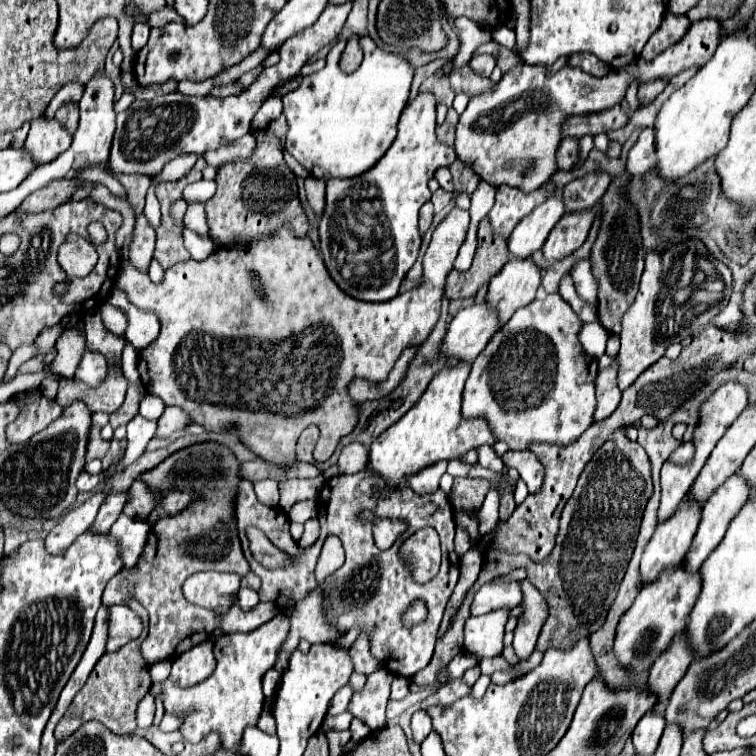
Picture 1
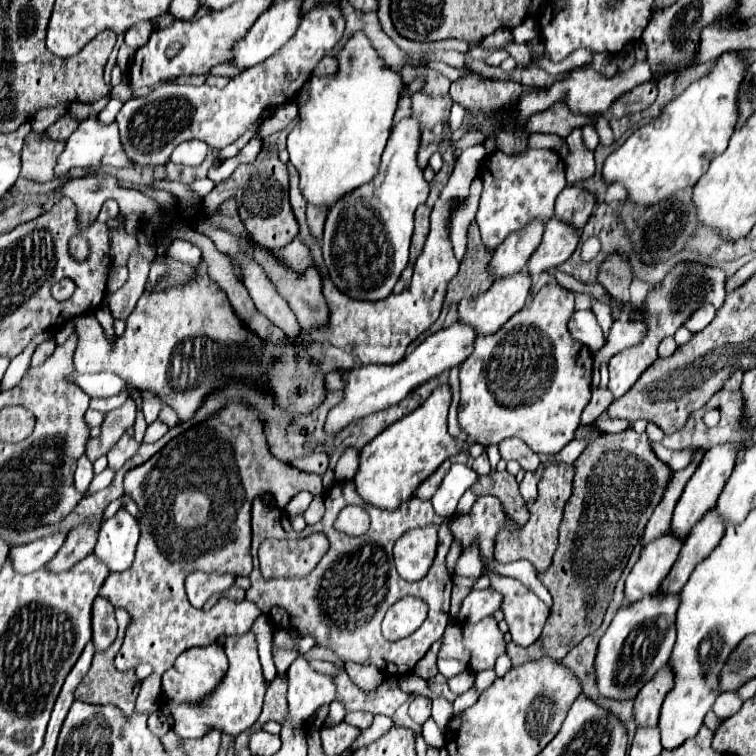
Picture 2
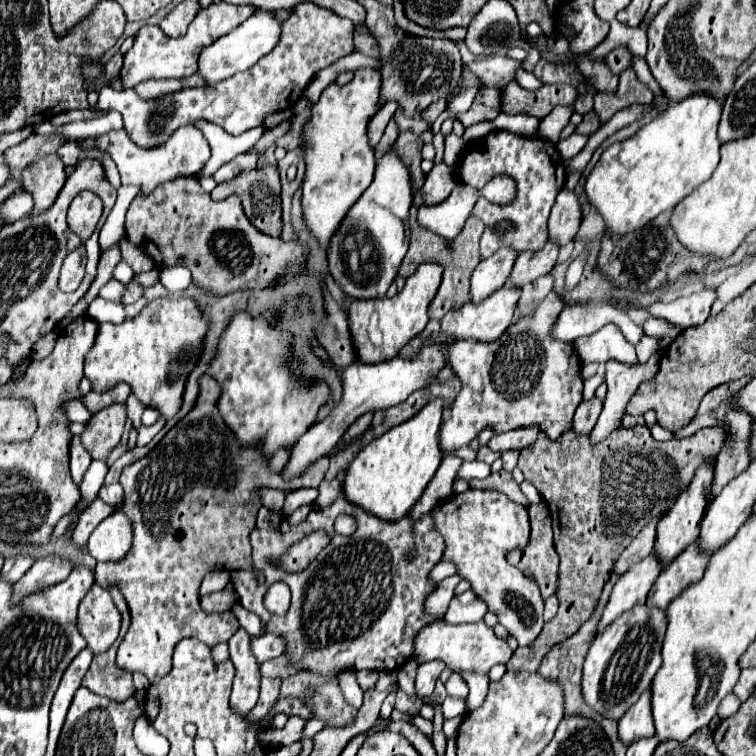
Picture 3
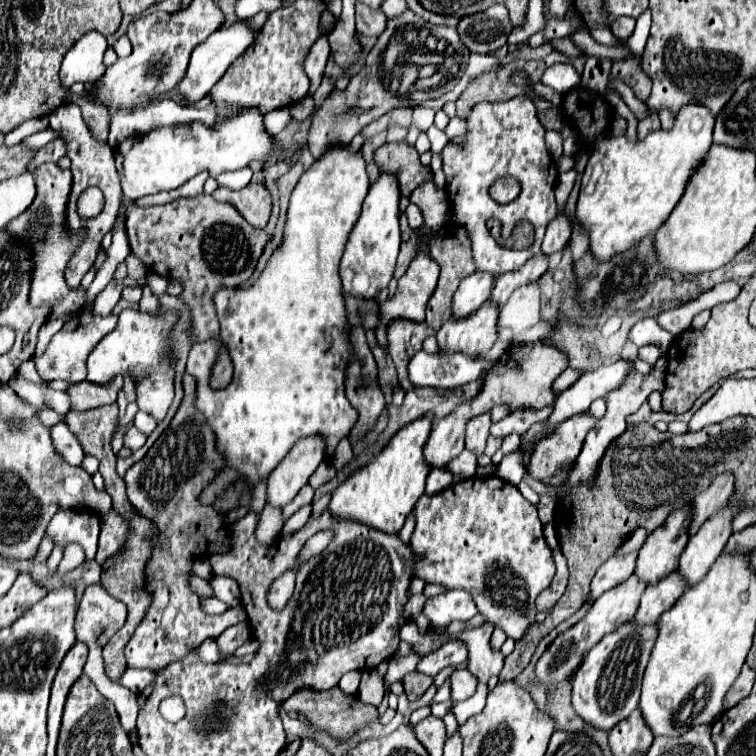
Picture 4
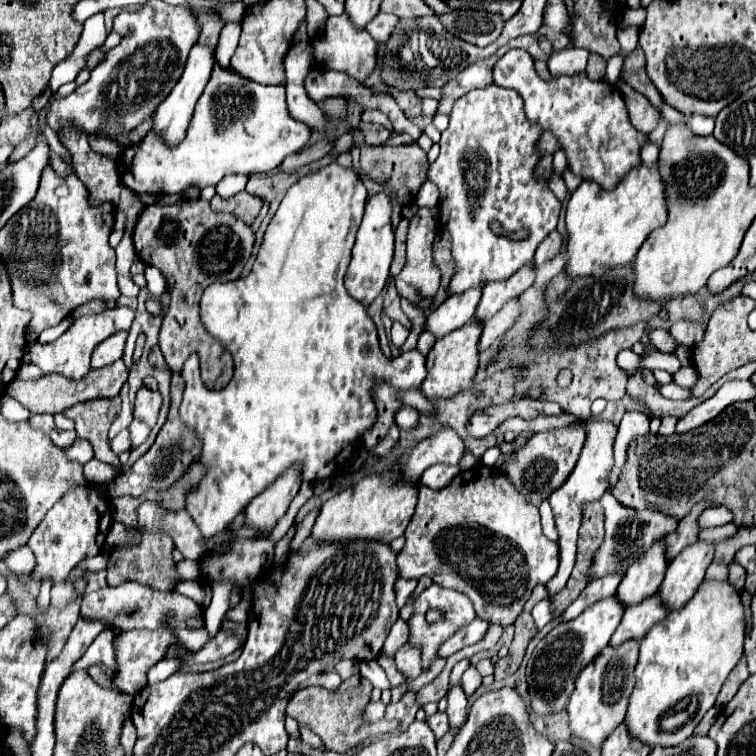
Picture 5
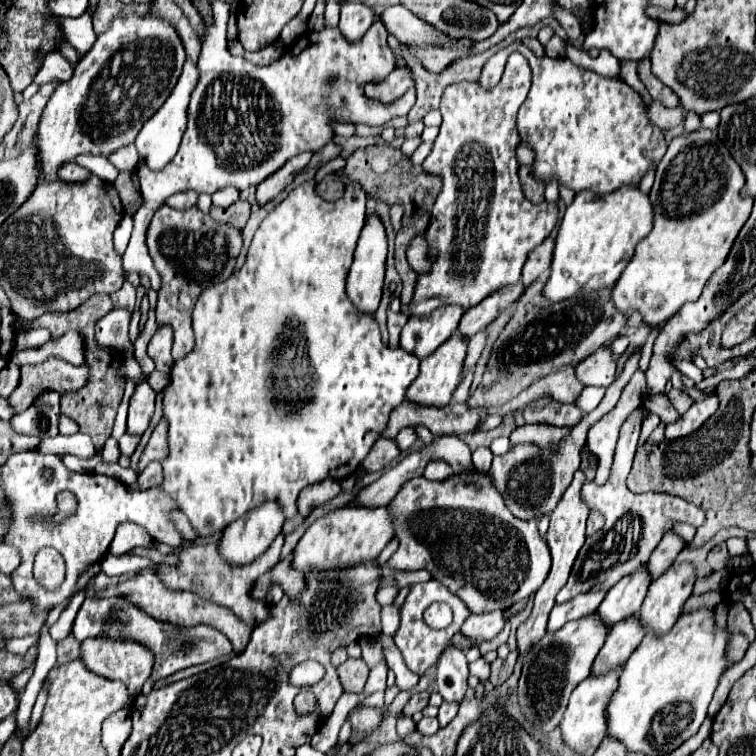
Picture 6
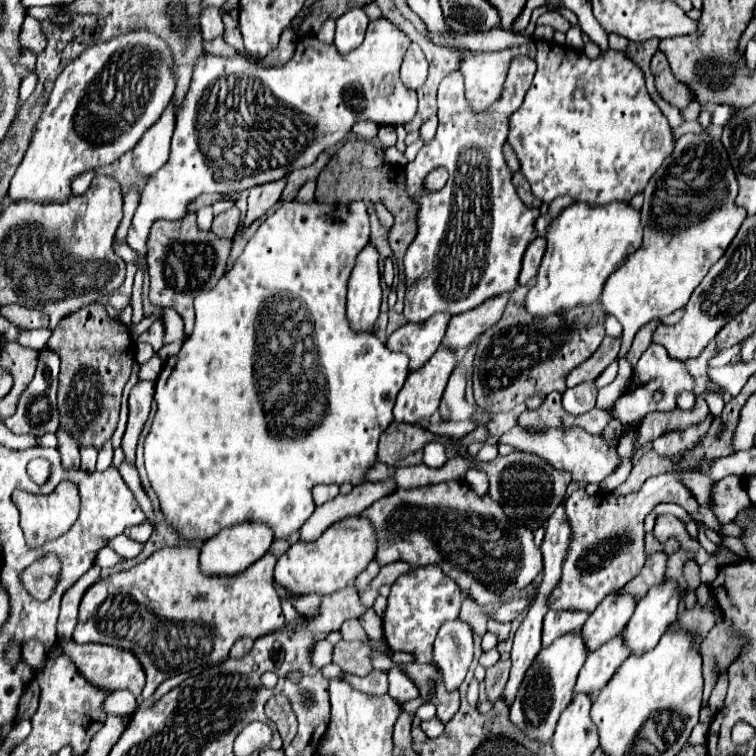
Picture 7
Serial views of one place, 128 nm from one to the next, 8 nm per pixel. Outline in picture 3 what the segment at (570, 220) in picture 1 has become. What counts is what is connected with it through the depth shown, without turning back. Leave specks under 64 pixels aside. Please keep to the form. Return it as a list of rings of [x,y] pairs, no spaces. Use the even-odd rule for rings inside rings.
[[[546,242],[546,246],[540,252],[522,252],[514,268],[504,284],[504,288],[522,288],[528,282],[534,282],[536,278],[548,274],[558,258],[558,246],[552,242]]]

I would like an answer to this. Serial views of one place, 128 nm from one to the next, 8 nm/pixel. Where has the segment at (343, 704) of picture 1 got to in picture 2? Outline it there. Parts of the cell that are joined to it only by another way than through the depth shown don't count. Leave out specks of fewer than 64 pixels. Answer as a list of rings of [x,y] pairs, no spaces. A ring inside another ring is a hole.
[[[335,699],[332,701],[330,704],[330,712],[327,716],[328,726],[333,727],[344,720],[346,711],[343,707],[340,700]]]

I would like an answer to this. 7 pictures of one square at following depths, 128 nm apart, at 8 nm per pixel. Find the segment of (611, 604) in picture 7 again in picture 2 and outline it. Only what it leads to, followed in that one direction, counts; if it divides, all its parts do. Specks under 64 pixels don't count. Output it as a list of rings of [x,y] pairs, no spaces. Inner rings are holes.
[[[732,442],[732,444],[720,444],[720,446],[714,446],[710,450],[706,450],[702,462],[698,464],[696,472],[692,474],[692,478],[688,480],[676,508],[674,508],[674,516],[672,516],[672,526],[670,526],[670,532],[674,538],[680,538],[684,540],[690,530],[694,528],[694,524],[700,520],[700,516],[704,516],[704,512],[708,512],[708,508],[714,508],[716,506],[716,500],[728,480],[728,476],[732,474],[734,470],[734,458],[736,458],[736,448],[740,444]]]

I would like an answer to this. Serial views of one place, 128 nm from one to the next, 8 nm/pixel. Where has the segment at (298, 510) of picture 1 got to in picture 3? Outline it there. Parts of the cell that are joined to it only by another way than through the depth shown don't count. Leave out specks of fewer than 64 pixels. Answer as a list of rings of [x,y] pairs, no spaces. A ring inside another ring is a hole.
[[[298,488],[298,490],[292,490],[286,494],[286,502],[284,502],[284,516],[290,516],[294,512],[294,508],[298,508],[300,504],[314,504],[318,496],[318,488]]]

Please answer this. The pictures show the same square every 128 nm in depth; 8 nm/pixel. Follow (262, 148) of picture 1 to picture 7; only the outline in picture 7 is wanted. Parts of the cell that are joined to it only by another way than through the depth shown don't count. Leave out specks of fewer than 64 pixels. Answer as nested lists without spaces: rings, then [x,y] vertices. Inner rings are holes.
[[[232,206],[230,210],[226,210],[224,214],[216,216],[214,222],[212,222],[212,232],[216,236],[222,236],[222,238],[232,238],[236,228],[240,224],[240,212],[236,206]]]

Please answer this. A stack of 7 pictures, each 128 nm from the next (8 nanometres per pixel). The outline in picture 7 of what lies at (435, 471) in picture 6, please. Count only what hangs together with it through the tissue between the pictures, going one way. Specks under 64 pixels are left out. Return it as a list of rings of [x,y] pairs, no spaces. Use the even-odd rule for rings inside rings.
[[[428,442],[424,446],[424,464],[430,468],[440,468],[446,462],[446,452],[440,442]]]

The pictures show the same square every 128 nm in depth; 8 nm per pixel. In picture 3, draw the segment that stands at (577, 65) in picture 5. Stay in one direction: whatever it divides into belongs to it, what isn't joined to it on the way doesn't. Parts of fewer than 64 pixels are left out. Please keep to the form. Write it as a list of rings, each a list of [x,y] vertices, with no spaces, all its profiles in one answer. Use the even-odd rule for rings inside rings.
[[[518,70],[516,82],[518,82],[520,86],[524,86],[526,90],[538,90],[538,88],[544,86],[544,82],[542,82],[540,78],[536,78],[532,72],[526,72],[526,70]]]

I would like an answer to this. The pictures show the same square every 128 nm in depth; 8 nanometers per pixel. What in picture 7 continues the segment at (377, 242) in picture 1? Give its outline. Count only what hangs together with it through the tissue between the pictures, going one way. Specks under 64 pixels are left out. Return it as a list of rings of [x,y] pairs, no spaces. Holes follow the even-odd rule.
[[[366,244],[356,258],[356,266],[348,280],[346,316],[354,332],[370,332],[380,316],[380,268],[378,250]]]

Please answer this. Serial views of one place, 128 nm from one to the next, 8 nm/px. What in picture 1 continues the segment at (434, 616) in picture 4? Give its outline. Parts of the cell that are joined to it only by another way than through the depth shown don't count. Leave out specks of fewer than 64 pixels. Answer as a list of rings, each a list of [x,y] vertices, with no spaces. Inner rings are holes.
[[[518,582],[508,584],[484,584],[476,594],[470,606],[472,616],[482,616],[500,608],[514,608],[520,604],[520,586]]]

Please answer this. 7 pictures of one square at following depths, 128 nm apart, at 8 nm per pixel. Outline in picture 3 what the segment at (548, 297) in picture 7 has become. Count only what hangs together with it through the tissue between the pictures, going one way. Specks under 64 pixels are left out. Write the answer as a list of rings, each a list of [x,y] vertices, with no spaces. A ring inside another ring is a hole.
[[[688,96],[680,104],[670,104],[664,114],[656,116],[632,138],[606,148],[586,178],[586,198],[604,218],[606,232],[624,236],[644,228],[662,212],[672,210],[696,186],[712,176],[718,166],[716,126],[722,104],[712,96]]]

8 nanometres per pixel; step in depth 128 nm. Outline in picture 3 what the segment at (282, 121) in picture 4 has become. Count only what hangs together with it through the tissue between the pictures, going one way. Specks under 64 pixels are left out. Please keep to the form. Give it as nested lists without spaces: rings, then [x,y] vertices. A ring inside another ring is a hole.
[[[204,120],[204,122],[196,122],[194,124],[198,130],[202,130],[202,134],[206,136],[206,140],[210,142],[210,148],[212,148],[212,158],[206,162],[206,166],[196,174],[196,180],[202,180],[204,176],[212,176],[222,164],[230,162],[232,158],[236,158],[238,154],[244,154],[248,148],[252,148],[260,138],[262,134],[266,132],[266,126],[260,124],[252,130],[248,130],[246,134],[242,136],[230,136],[228,132],[220,130],[216,124]]]

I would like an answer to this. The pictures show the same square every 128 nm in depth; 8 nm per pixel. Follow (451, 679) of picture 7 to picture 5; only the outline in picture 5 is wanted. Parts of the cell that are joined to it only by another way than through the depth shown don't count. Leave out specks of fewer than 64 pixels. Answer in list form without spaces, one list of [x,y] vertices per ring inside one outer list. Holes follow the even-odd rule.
[[[460,684],[452,686],[446,694],[446,700],[448,700],[448,718],[450,718],[450,728],[456,728],[460,730],[460,726],[464,724],[466,720],[466,694],[462,690]]]

